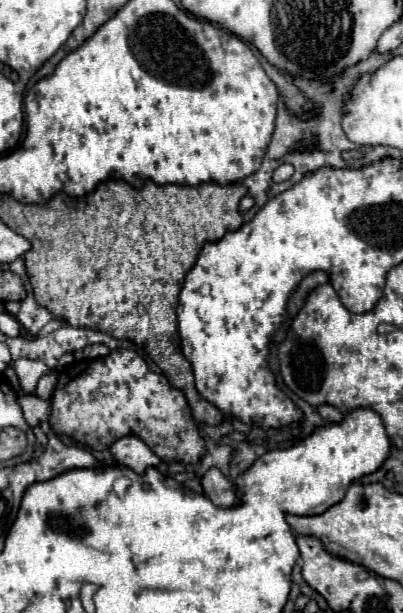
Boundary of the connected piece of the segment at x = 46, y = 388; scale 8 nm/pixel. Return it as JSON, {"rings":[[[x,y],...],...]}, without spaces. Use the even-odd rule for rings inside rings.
{"rings":[[[56,372],[44,374],[44,376],[38,380],[34,394],[40,396],[40,398],[44,398],[44,400],[50,400],[50,398],[52,398],[52,392],[54,392],[54,386],[56,386],[56,380],[58,380]]]}

